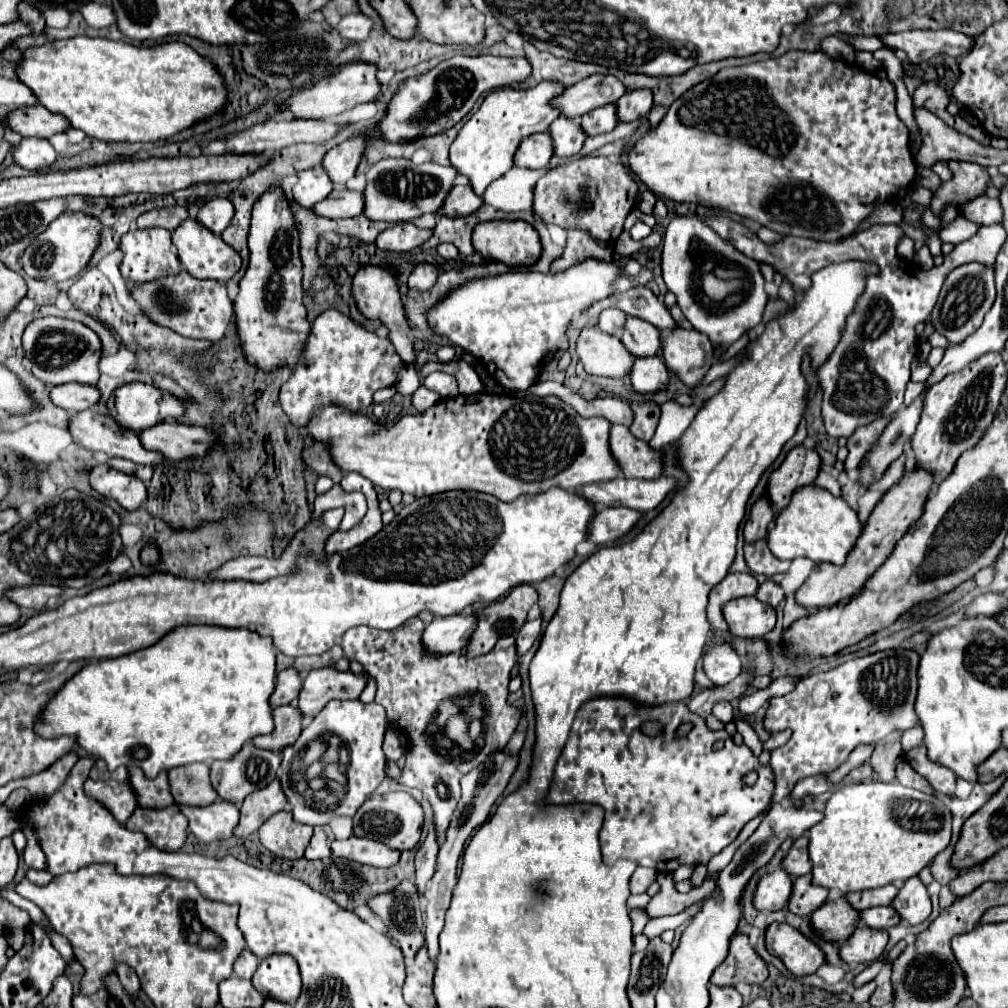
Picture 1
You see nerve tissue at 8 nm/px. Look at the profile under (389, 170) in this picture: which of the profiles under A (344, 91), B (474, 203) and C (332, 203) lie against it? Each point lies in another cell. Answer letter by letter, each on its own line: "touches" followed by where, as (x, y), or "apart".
A: apart
B: touches (447, 197)
C: touches (364, 205)

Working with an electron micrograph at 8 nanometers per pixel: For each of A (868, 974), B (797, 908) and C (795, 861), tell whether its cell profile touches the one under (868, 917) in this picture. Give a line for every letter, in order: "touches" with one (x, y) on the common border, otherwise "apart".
A: apart
B: apart
C: apart

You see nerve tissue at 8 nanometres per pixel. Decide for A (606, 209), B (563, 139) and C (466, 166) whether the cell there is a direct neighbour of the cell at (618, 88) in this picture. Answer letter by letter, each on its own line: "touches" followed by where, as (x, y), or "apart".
A: apart
B: touches (569, 116)
C: touches (556, 98)

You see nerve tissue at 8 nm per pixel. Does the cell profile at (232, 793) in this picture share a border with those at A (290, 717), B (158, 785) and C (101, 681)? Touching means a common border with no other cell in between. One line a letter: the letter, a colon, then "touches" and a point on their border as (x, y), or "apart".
A: touches (264, 748)
B: apart
C: touches (231, 757)

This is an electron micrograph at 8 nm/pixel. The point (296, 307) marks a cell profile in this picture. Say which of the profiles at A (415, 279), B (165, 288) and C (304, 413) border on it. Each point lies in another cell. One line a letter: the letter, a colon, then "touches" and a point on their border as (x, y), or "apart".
A: apart
B: touches (233, 310)
C: touches (303, 345)

